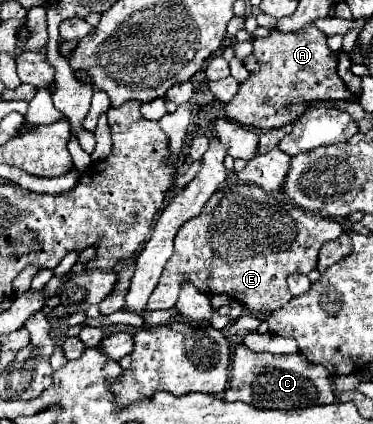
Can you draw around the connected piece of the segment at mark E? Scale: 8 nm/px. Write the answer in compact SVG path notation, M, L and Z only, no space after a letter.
M226 185L224 189L218 189L204 209L200 211L198 217L186 221L176 233L174 239L174 255L168 259L164 273L160 277L160 283L156 285L154 293L148 299L148 311L154 309L170 309L176 305L176 297L180 293L180 285L184 281L196 285L202 293L214 295L214 293L224 293L248 309L266 309L274 311L280 309L290 301L290 291L288 291L288 275L290 273L310 273L316 269L316 259L318 251L324 243L338 239L342 233L342 225L334 219L304 211L302 207L294 205L284 197L282 193L268 193L256 185Z

